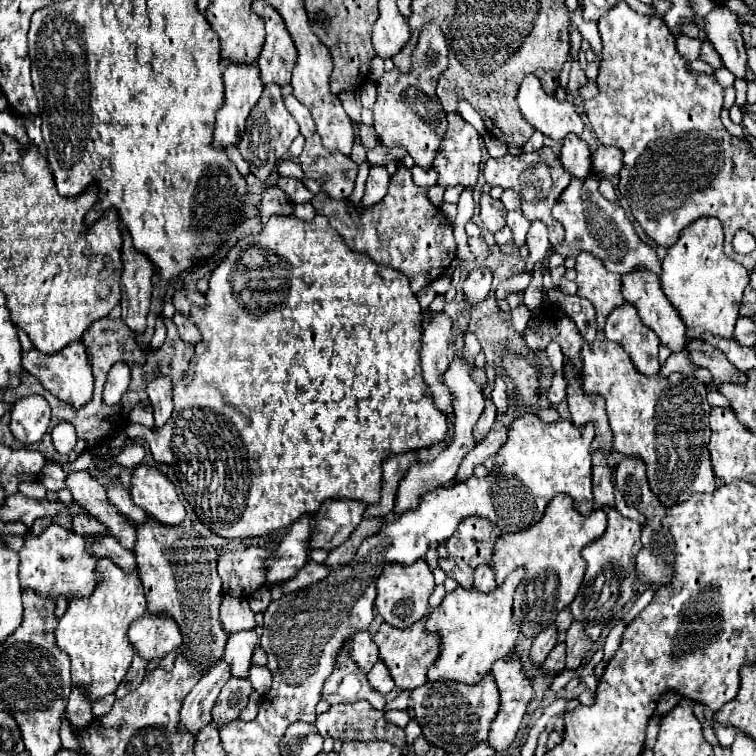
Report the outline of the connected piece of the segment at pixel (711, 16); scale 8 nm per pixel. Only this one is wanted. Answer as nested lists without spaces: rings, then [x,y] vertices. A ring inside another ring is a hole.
[[[716,6],[704,18],[706,40],[720,54],[722,66],[728,68],[736,78],[746,76],[746,48],[742,42],[742,32],[736,14],[732,14],[724,6]]]

